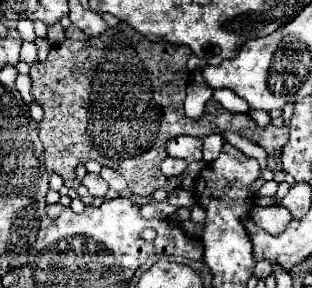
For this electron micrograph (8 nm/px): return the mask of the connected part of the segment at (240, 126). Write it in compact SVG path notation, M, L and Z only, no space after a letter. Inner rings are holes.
M123 21L91 39L75 25L71 25L65 35L65 41L53 45L47 59L33 63L29 71L33 81L31 95L45 111L37 127L45 147L47 171L61 175L65 181L73 181L79 163L99 161L103 167L119 171L135 195L153 197L153 191L167 183L167 177L159 177L159 163L167 157L165 143L177 135L203 138L216 131L237 133L261 145L269 155L269 169L281 169L279 157L271 155L283 149L289 129L273 125L261 129L248 114L225 109L218 109L221 116L218 123L203 124L185 115L183 101L189 83L189 47L149 41ZM171 87L175 87L175 113Z

